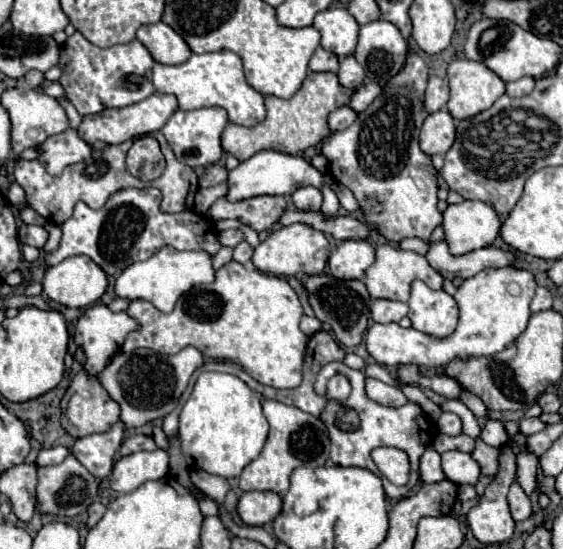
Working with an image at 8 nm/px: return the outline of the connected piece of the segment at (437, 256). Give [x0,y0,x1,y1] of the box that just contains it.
[425,241,515,279]

